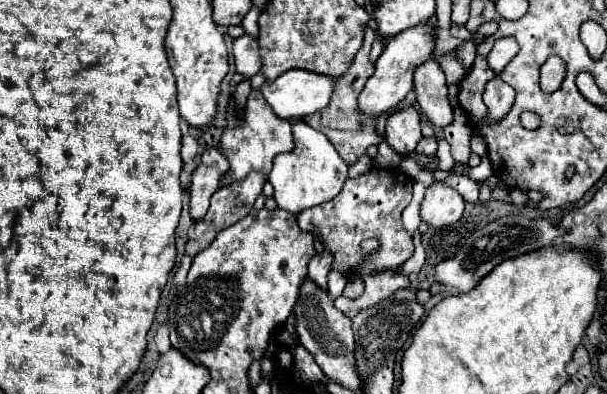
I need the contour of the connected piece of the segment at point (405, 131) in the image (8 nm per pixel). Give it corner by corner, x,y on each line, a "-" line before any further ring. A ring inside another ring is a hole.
415,108
397,112
389,116
385,128
385,142
401,156
407,156
415,150
417,142
423,138
419,126
419,114

